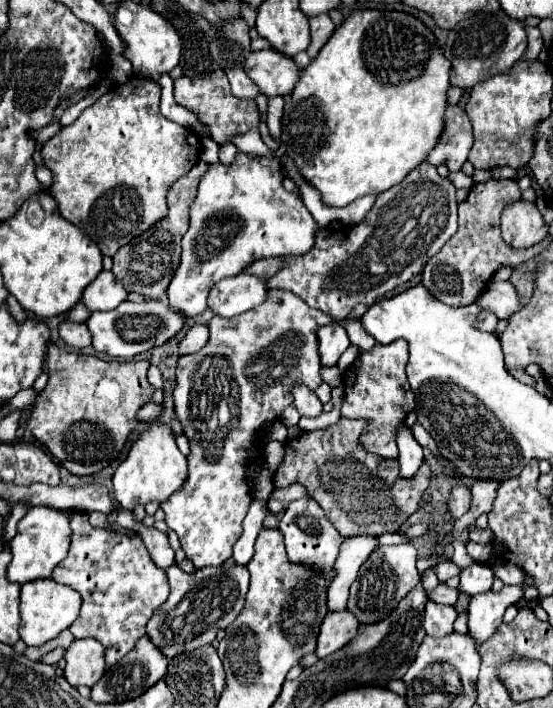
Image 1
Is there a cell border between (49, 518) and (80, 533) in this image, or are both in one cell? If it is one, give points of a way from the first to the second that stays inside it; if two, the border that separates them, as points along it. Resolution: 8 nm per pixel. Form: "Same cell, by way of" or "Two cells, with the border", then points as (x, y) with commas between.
Two cells, with the border (51, 578), (53, 569), (69, 554), (71, 538), (70, 511)

